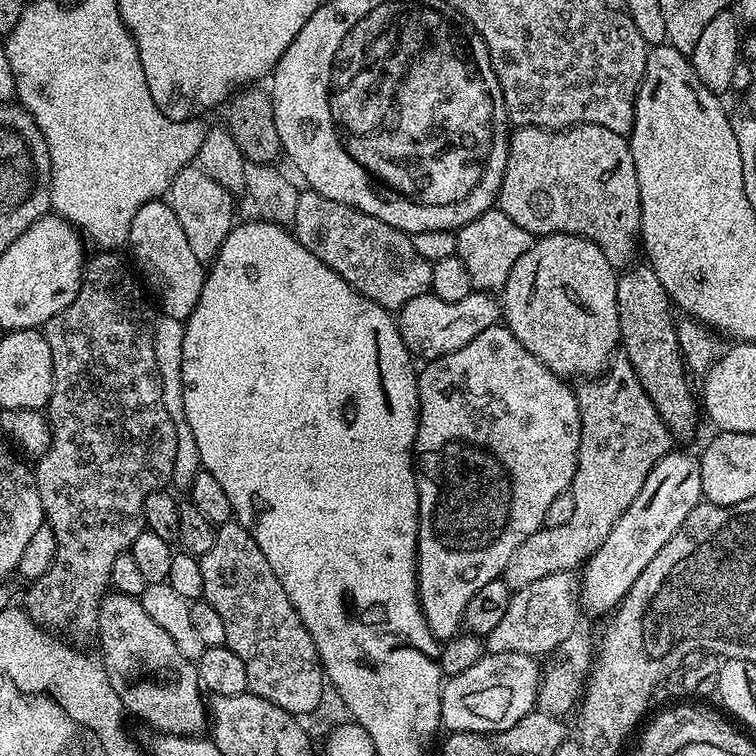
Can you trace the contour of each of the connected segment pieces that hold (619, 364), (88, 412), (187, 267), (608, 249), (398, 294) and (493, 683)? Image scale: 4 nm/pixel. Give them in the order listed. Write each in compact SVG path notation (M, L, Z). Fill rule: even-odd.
M627 358L613 359L599 376L577 384L580 385L575 385L574 391L576 400L580 403L580 445L576 473L570 489L574 498L574 518L570 518L566 526L541 527L539 532L530 534L530 538L526 538L522 546L518 546L518 550L504 567L502 577L504 583L512 590L530 586L530 582L538 582L548 574L572 572L587 562L599 550L602 542L606 542L610 530L614 530L614 522L618 522L618 518L622 518L630 502L638 498L638 490L642 490L642 482L646 482L650 470L673 447L672 433L662 422L646 390L642 390L642 382L638 382L638 374L634 374L632 364Z
M100 254L87 261L84 265L84 280L80 284L78 294L66 310L54 314L42 325L42 331L46 342L50 346L52 355L52 393L48 399L46 409L46 419L52 431L52 441L49 448L35 461L34 475L38 494L42 498L42 510L47 527L52 527L52 540L56 543L56 557L52 560L52 565L33 582L28 588L28 604L26 611L29 616L37 621L45 622L49 620L52 624L64 628L67 624L72 624L75 620L93 619L94 613L99 609L101 600L109 591L112 582L112 571L114 570L114 558L125 555L131 549L134 538L138 534L146 531L144 523L144 503L151 492L159 492L172 479L174 470L174 454L178 450L178 434L174 430L174 422L170 414L166 414L166 406L162 402L160 393L160 382L156 375L156 359L154 358L154 334L152 325L154 323L153 313L148 313L148 308L144 305L144 296L140 293L141 285L137 277L124 269L122 261L116 254Z
M163 199L151 200L141 206L130 222L126 244L132 247L142 280L144 275L143 283L148 283L160 299L159 311L170 318L187 321L200 301L206 272L198 258L194 258L194 250L190 250L190 242L186 242L186 234L182 234L182 226L178 226L172 207Z
M575 124L572 128L559 130L520 126L515 131L506 149L508 161L498 197L499 211L536 238L554 234L586 238L606 254L606 262L610 262L613 268L627 269L635 261L632 259L636 252L638 256L641 243L638 172L631 143L614 134L614 130L606 130L606 126L593 124Z
M311 190L301 191L298 198L298 207L294 209L294 222L290 225L296 241L310 254L318 257L330 270L334 270L352 288L356 288L366 298L370 298L375 304L380 304L389 310L398 310L410 298L418 298L425 295L431 289L430 274L432 265L418 250L414 250L412 237L407 232L400 232L394 226L374 218L357 208L351 208L337 200L326 198L322 194Z
M485 654L470 670L451 677L443 685L440 694L440 723L449 733L479 732L481 734L499 734L510 730L526 714L536 708L536 695L540 692L542 668L539 668L537 657L526 654Z

